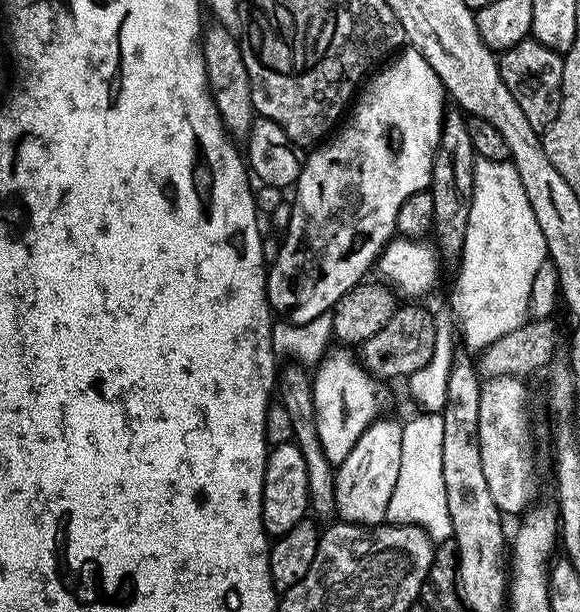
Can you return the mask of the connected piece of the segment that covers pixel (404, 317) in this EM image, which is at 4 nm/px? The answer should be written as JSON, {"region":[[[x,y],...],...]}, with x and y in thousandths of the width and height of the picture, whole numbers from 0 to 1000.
{"region":[[[728,498],[688,500],[679,510],[676,525],[648,544],[648,551],[636,554],[633,560],[622,562],[621,587],[633,606],[653,621],[693,619],[698,621],[710,609],[731,603],[745,583],[745,570],[752,564],[752,544],[755,534],[748,521],[733,508]]]}

